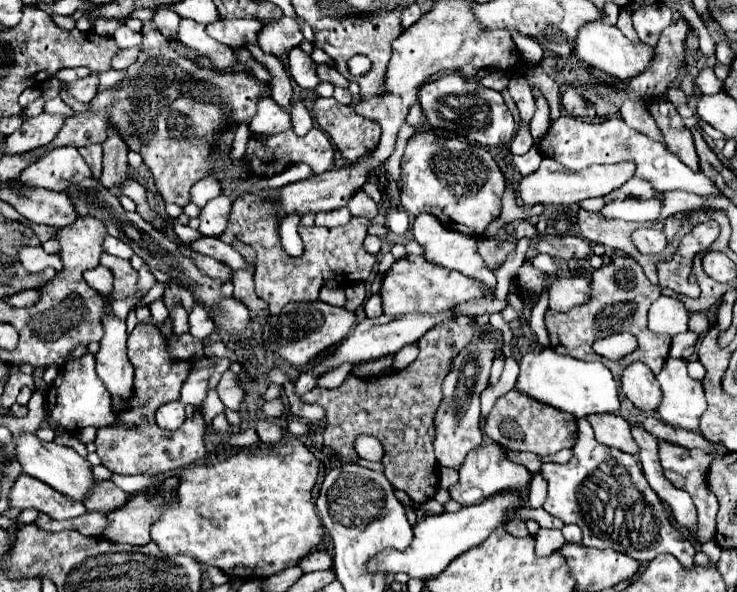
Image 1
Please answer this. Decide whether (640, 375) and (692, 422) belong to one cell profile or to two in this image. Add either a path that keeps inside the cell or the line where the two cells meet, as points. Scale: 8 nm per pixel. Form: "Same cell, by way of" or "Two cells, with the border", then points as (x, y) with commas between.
Two cells, with the border (654, 413), (659, 408), (659, 405), (662, 401), (662, 389), (659, 385), (659, 382), (657, 381), (656, 376)

